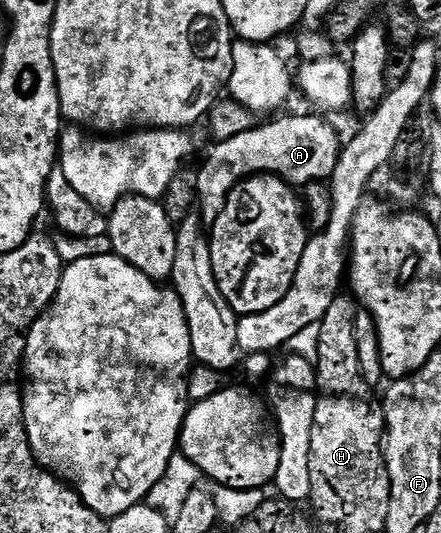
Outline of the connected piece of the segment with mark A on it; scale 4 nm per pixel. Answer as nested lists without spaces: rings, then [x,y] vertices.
[[[279,115],[267,121],[268,124],[253,126],[241,135],[213,145],[208,160],[196,172],[198,217],[201,222],[208,218],[208,228],[215,223],[212,218],[218,220],[229,192],[248,177],[280,177],[296,188],[331,179],[342,149],[342,138],[336,135],[335,128],[320,118],[286,115]]]

